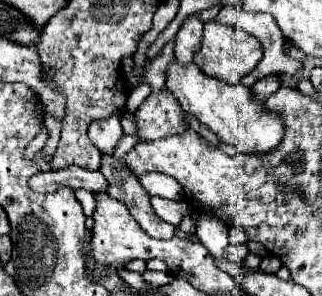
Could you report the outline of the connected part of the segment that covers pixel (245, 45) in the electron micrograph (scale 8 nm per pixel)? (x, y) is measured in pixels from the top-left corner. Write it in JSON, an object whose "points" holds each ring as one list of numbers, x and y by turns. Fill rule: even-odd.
{"points":[[214,19,204,23,204,37,200,49,194,53,194,63,198,63,198,67,202,67,206,75,214,75,216,79,222,79,230,85,238,85,242,77,246,77,256,69,260,59,262,59,262,45,254,35,248,35,246,31,232,25,222,25]]}

